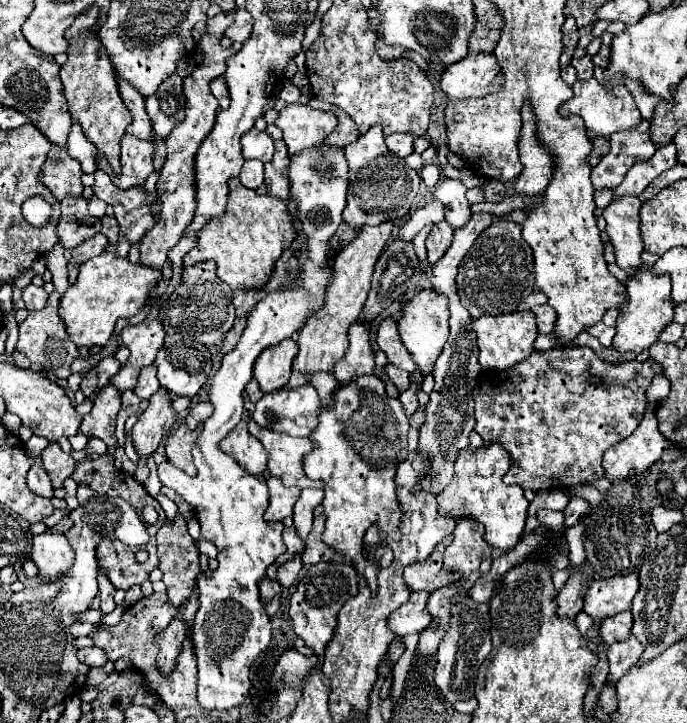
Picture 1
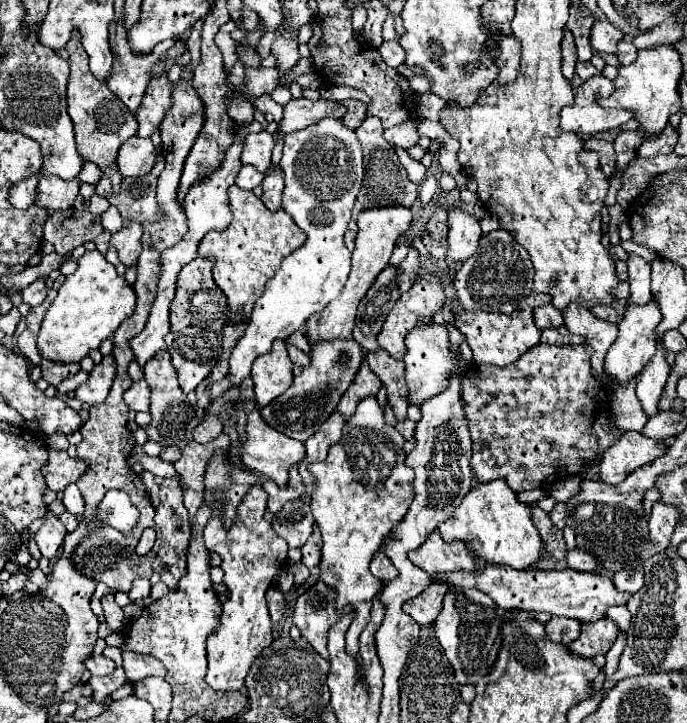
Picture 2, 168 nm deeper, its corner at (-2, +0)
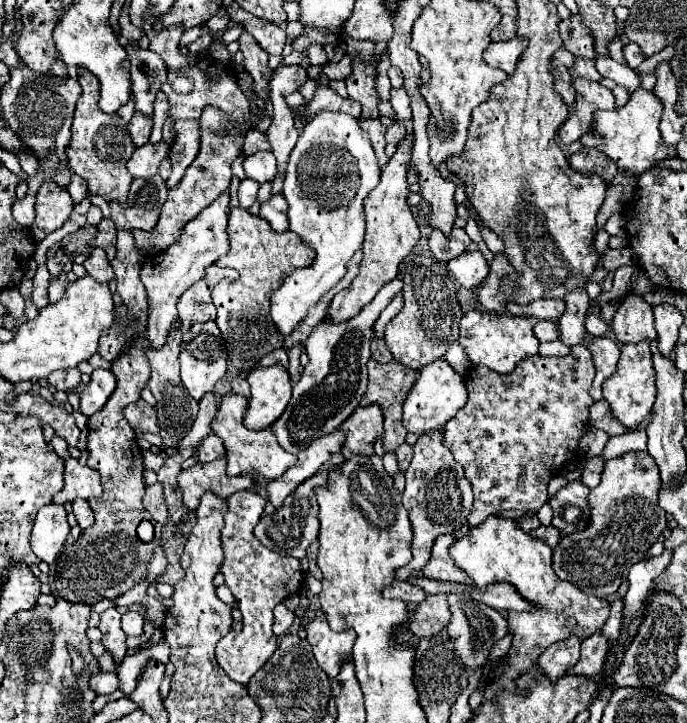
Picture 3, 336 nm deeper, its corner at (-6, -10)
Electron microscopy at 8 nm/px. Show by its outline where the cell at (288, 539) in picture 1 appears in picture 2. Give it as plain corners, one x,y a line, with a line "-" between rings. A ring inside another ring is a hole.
294,499
286,503
280,513
276,513
270,521
272,529
278,537
286,539
290,547
302,547
314,527
314,517
310,511
310,499

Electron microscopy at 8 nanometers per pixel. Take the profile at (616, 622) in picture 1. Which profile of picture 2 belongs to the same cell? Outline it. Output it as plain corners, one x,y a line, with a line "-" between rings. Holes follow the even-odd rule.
602,617
600,621
592,621
592,623
582,623
582,633
568,647
568,651
588,659
596,655
606,655
612,643
616,641
616,633
618,633
618,625
608,617

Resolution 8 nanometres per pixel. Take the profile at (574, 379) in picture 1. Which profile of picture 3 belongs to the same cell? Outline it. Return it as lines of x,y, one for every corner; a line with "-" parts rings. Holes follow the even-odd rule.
578,345
572,347
566,357
530,355
508,375
496,373
488,367
472,367
468,371
468,403
444,425
444,443
454,451
458,463
466,467
466,477
474,489
474,507
468,515
470,527
482,523
492,513
506,509
538,511
548,501
548,481
568,471
564,465
580,455
580,439
590,427
588,409
592,399
588,389
594,377
592,365
590,351
584,345

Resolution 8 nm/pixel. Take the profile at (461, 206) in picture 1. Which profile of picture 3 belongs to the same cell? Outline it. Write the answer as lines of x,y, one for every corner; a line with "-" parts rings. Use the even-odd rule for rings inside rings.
464,251
462,255
450,259
448,269
466,289
478,287
478,283
482,283
482,279
488,275
488,263
480,251

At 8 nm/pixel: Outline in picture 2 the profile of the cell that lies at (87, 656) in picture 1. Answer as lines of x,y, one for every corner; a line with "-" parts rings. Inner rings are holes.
92,655
84,661
84,665
92,675
110,675
116,669
116,663
112,659
106,659
104,655

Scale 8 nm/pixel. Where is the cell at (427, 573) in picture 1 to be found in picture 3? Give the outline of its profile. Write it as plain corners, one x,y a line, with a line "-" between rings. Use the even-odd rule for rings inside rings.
440,535
432,547
432,557
422,569
422,573
428,579
440,579
440,581
456,581
456,583
466,583
472,585
474,581
454,565
454,561
448,555
448,547
454,541
454,535

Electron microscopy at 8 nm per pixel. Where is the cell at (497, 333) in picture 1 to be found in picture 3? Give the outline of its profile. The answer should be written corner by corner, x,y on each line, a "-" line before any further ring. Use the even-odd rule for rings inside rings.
466,311
460,321
460,345
466,349
474,365
486,365
496,373
512,373
518,361
538,353
538,339
534,337
532,317
498,317
486,311

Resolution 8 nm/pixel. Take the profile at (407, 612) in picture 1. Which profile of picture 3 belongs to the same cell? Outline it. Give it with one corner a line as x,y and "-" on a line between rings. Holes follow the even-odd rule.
428,595
416,609
416,617
412,619
410,627
418,637
432,637
446,627
450,621
448,601
446,595

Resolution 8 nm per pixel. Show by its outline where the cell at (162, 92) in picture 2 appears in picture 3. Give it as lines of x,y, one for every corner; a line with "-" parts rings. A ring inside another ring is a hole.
136,111
136,115
132,117
130,125
128,125
128,131
132,135
132,141
136,147
142,147
148,143
150,139
150,131
152,131
152,115
144,115
140,111

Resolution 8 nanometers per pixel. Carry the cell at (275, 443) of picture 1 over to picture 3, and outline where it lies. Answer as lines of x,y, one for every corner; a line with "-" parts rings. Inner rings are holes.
224,395
216,413
216,419
212,421
212,431
224,441
226,457
228,457
228,475
262,475
266,479
278,479
282,477
290,467
296,465
296,455
290,455
284,451
274,433
268,429
252,431
244,425
244,413
248,409
248,399
242,395

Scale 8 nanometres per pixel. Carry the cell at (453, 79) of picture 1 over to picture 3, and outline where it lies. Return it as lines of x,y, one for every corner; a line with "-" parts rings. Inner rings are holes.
510,39
510,41
492,42
484,52
484,60
488,65
505,71
508,75
514,75
518,57
524,53
526,41
522,39

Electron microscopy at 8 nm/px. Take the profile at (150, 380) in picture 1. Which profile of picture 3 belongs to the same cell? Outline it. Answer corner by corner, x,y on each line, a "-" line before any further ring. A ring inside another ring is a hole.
138,399
136,403
130,403
124,409
124,417
130,423
134,431
142,433
158,433
158,421
156,421
156,409
148,405
144,399

